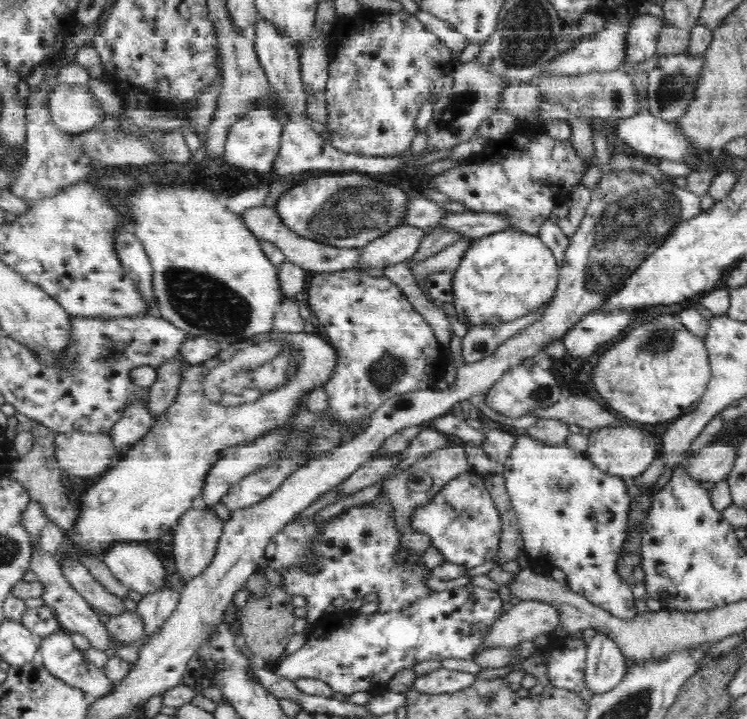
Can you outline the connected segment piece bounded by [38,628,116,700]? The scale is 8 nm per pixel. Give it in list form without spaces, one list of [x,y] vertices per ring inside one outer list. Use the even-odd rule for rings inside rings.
[[[60,628],[48,636],[38,639],[40,645],[38,654],[42,659],[42,664],[50,673],[56,675],[58,679],[71,687],[80,688],[87,694],[90,700],[102,698],[102,696],[112,692],[112,688],[114,688],[116,683],[106,676],[104,669],[96,667],[92,661],[86,659],[84,651],[76,648],[70,632],[66,633],[66,630]]]

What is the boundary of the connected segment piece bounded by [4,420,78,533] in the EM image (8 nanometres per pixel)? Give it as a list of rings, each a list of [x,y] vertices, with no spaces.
[[[31,420],[28,430],[33,435],[34,446],[26,454],[21,455],[20,460],[14,463],[13,470],[8,470],[4,476],[23,484],[30,494],[30,501],[38,502],[38,505],[44,509],[46,518],[62,528],[64,533],[70,532],[70,528],[74,528],[75,521],[78,520],[78,510],[74,508],[71,500],[66,496],[66,489],[60,479],[61,468],[55,457],[55,437],[57,434],[42,427],[34,420]]]

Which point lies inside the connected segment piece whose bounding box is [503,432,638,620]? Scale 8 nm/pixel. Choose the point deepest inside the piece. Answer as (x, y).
(572, 516)

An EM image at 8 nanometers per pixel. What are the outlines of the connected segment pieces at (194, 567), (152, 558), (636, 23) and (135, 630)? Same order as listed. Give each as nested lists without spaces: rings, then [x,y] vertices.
[[[190,508],[185,515],[178,519],[178,524],[173,533],[172,551],[177,570],[175,574],[177,581],[200,576],[209,567],[213,556],[216,555],[224,524],[225,522],[210,509],[196,510],[196,508]]]
[[[114,543],[101,558],[117,582],[144,596],[150,591],[165,587],[170,577],[150,546],[142,543]]]
[[[637,14],[630,24],[628,47],[625,48],[626,64],[638,64],[656,54],[658,37],[669,24],[650,15]]]
[[[124,609],[119,615],[110,617],[105,624],[115,646],[126,646],[126,643],[141,641],[146,637],[144,621],[136,611]]]

